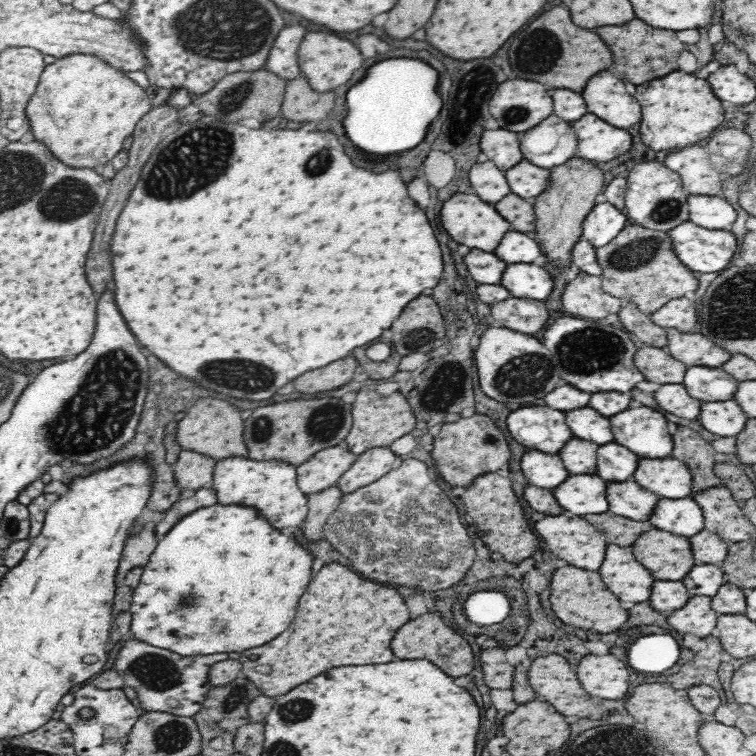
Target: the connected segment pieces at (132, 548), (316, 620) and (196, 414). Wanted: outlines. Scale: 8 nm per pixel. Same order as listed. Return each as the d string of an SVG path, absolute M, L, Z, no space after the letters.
M155 522L146 523L135 536L126 539L124 550L116 570L115 585L118 588L124 584L124 578L129 570L146 566L158 544L158 537L154 534Z
M328 564L312 578L300 598L294 624L272 642L241 652L241 673L262 695L277 698L314 676L338 666L386 664L396 660L390 642L396 630L410 620L404 598L386 586L368 582L340 564Z
M214 398L197 400L177 426L175 440L182 451L200 453L216 462L233 456L246 457L248 454L242 436L244 421L240 417L240 411L224 400Z

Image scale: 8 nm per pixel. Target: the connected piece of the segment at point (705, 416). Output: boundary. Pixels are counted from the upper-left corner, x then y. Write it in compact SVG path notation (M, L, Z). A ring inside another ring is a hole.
M734 400L726 402L702 402L700 412L702 426L718 436L740 434L746 424L746 416Z

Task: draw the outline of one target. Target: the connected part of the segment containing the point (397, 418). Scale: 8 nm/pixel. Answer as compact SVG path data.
M362 388L357 392L351 411L353 425L344 440L344 447L352 452L356 459L371 448L389 447L401 436L410 434L416 426L416 417L412 413L408 399L400 391L382 397L375 390Z

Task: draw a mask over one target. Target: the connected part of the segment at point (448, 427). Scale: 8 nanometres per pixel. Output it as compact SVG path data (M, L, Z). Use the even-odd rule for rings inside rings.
M474 412L452 424L441 425L440 432L433 439L431 457L440 476L450 486L470 486L476 476L502 468L502 464L510 460L510 448L498 426L488 416Z

